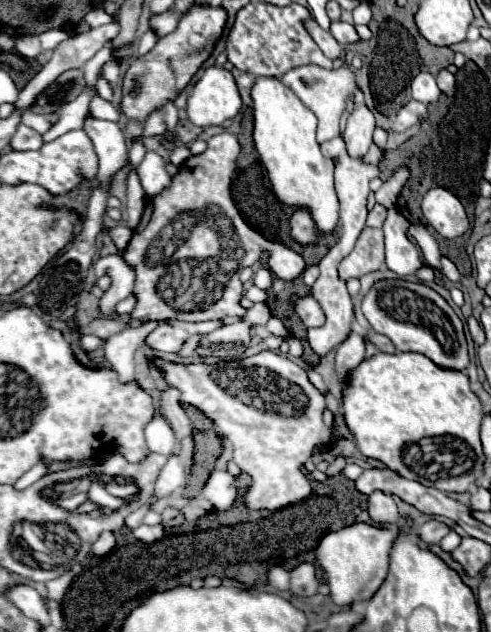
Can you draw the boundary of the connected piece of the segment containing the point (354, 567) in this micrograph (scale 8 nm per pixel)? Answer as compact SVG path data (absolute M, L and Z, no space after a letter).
M357 521L339 531L327 533L317 545L317 561L321 563L333 603L349 607L357 601L371 599L383 585L389 567L389 549L395 541L395 529L387 525Z

